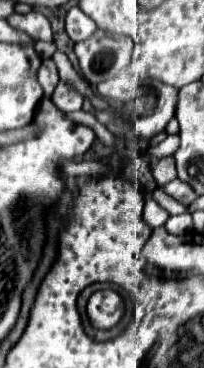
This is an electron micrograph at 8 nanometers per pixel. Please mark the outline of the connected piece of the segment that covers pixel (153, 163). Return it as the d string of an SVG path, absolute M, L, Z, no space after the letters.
M166 156L166 158L152 158L150 160L150 172L156 180L158 186L164 186L166 182L176 178L176 162L174 156Z

